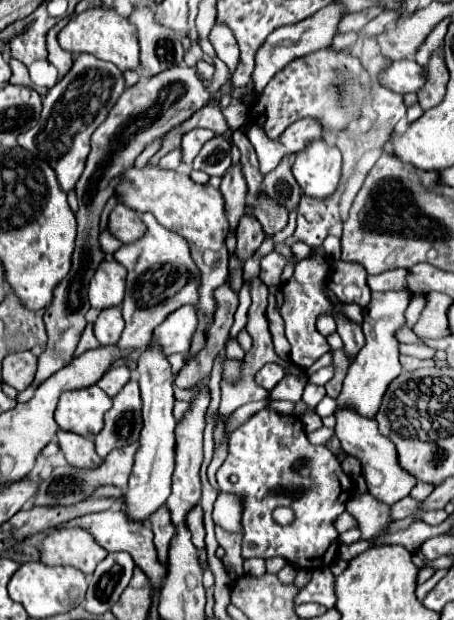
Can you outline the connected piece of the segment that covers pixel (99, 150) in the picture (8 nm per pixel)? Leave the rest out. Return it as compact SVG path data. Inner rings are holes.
M177 65L173 69L167 69L165 73L159 73L157 77L151 77L149 81L139 81L137 85L123 91L117 105L109 111L109 117L105 123L99 125L99 129L91 137L91 153L87 157L85 171L77 183L77 199L79 199L79 211L77 211L77 241L75 241L75 253L73 253L73 265L69 275L57 285L53 293L51 305L45 309L45 325L49 343L45 351L39 355L39 369L35 375L33 385L29 385L25 391L17 395L17 403L27 403L35 389L53 373L63 369L75 353L75 347L81 339L81 333L87 325L85 313L89 311L89 279L93 277L97 263L103 261L103 251L99 249L99 223L101 213L109 197L113 195L113 181L117 181L117 173L123 173L129 169L129 165L135 163L137 155L157 137L171 131L173 127L187 121L195 111L205 107L209 101L219 101L223 97L221 91L207 91L203 83L193 73L193 67Z

